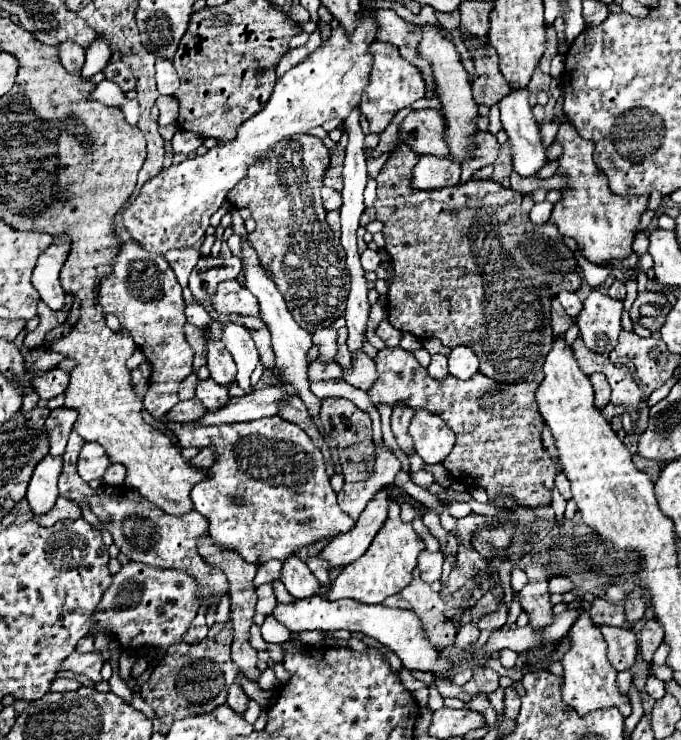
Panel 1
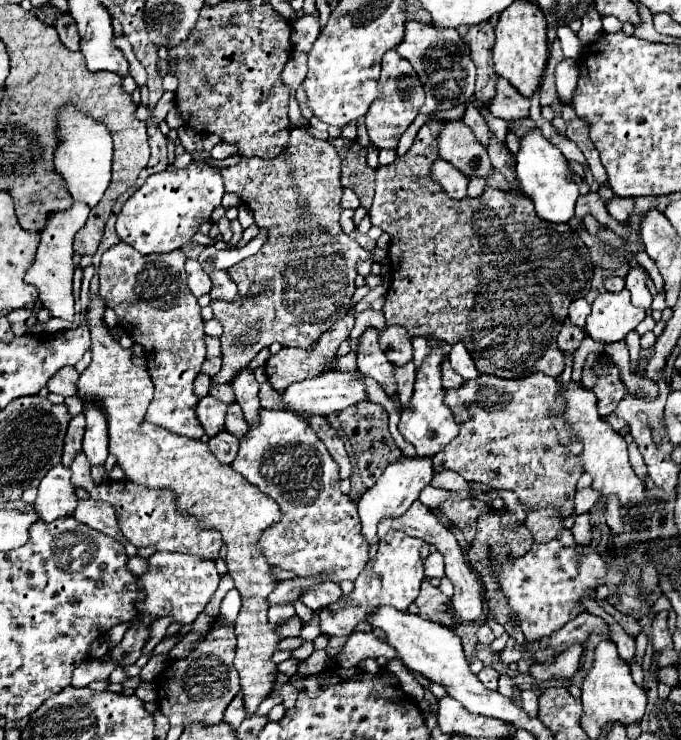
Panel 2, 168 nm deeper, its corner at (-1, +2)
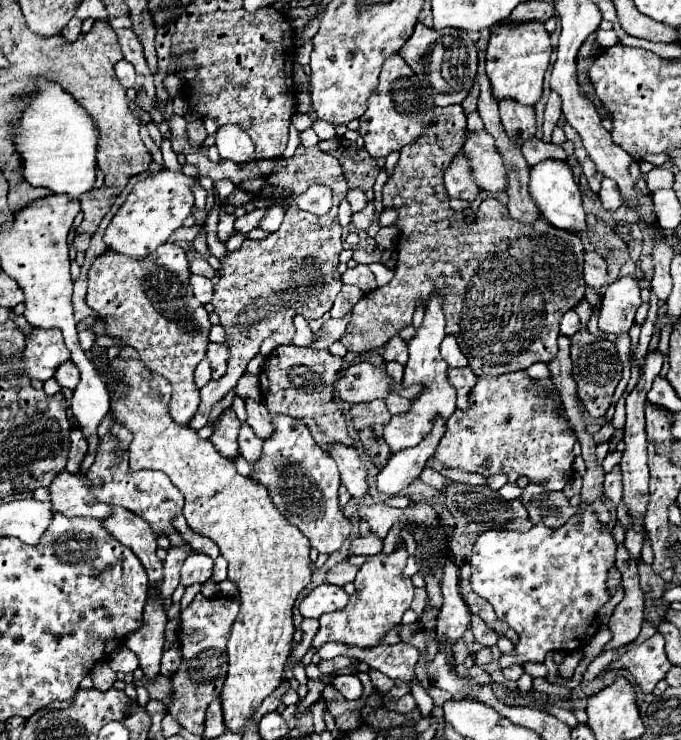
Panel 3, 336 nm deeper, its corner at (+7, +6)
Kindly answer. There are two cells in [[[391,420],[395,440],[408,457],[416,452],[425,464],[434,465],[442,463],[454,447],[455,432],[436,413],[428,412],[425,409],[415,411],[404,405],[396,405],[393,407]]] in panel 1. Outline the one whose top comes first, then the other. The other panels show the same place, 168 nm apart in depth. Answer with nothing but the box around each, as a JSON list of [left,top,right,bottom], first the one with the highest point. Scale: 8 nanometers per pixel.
[[391,405,415,457],[408,409,455,464]]

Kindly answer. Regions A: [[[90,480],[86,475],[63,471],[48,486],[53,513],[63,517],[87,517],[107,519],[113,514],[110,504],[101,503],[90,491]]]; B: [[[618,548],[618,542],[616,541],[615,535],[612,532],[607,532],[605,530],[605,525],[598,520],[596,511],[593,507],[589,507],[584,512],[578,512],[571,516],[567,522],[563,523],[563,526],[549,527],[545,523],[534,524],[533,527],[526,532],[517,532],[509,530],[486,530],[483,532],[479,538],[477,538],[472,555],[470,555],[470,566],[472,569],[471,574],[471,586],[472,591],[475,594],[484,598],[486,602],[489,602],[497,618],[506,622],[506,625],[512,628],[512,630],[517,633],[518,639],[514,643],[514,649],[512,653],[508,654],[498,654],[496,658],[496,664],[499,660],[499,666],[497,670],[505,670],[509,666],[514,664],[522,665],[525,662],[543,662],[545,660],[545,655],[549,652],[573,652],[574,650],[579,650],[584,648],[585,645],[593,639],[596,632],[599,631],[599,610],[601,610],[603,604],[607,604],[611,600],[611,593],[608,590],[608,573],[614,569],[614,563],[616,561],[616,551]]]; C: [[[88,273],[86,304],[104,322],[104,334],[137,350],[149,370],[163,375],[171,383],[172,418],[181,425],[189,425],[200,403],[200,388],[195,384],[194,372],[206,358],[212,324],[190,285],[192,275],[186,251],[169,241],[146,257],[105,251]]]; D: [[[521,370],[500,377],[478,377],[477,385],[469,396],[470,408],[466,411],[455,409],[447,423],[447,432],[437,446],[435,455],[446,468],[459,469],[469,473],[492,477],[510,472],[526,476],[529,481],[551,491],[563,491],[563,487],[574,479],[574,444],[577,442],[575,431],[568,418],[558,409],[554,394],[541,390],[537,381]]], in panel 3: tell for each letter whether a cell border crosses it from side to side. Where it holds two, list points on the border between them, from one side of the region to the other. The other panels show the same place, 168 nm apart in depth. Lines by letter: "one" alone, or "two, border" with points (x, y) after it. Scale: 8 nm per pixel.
A: one
B: one
C: one
D: one

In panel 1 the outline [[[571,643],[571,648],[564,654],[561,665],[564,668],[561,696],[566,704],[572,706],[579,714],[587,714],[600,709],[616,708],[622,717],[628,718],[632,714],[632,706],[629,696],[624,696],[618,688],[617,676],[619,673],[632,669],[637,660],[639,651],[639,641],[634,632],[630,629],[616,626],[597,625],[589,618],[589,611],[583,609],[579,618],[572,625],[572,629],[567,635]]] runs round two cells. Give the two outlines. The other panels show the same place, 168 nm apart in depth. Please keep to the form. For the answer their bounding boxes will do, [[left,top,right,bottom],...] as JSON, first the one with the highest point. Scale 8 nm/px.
[[561,609,632,718],[599,625,639,673]]

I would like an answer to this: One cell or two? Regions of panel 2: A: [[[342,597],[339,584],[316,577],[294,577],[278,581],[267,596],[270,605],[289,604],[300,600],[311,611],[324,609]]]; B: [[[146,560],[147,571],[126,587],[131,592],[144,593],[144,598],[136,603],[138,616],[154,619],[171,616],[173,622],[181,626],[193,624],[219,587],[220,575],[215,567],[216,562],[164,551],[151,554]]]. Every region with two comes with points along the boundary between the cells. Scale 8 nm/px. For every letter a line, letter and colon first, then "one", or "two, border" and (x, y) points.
A: two, border (322, 580), (310, 585), (299, 598)
B: one

